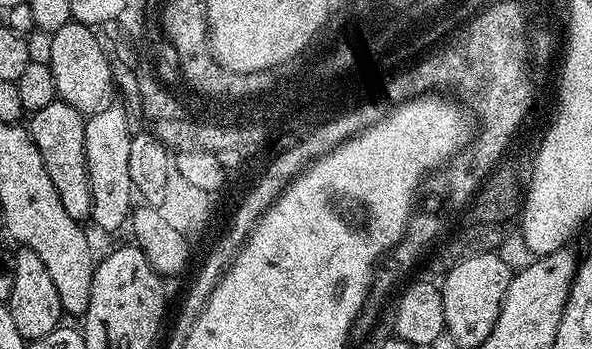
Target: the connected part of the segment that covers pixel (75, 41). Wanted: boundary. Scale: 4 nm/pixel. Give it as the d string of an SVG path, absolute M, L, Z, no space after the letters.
M74 21L61 25L51 36L51 48L45 55L51 64L56 96L73 105L85 117L104 111L113 102L113 82L110 61L98 44L96 32L90 26Z

